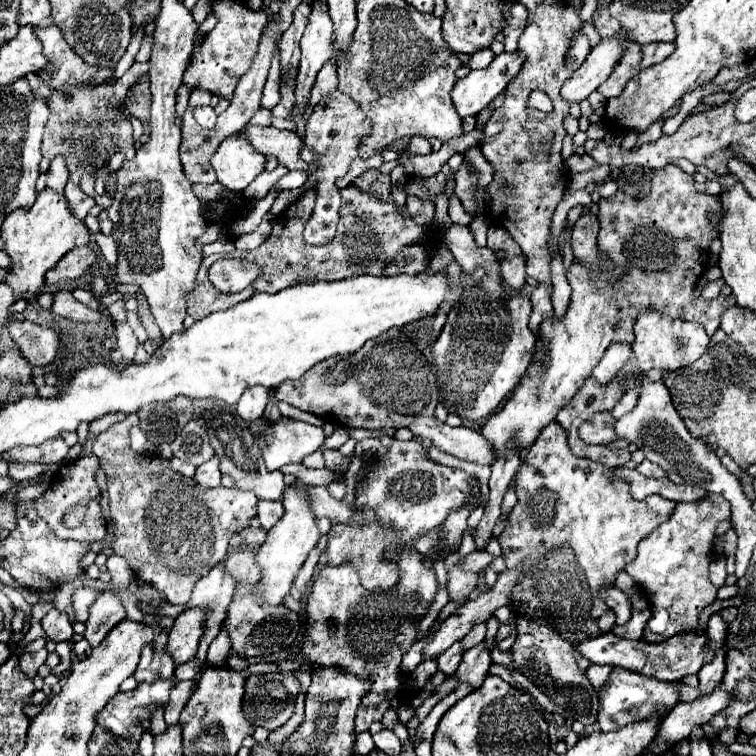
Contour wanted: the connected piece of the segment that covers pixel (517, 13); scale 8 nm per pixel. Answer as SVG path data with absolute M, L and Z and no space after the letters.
M514 2L504 13L507 21L506 28L501 32L504 35L504 50L514 52L518 47L518 40L523 33L528 18L528 9L519 2Z

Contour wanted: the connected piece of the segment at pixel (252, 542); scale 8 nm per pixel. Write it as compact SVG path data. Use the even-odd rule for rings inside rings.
M244 528L242 532L240 532L240 536L242 536L242 544L244 546L248 546L248 548L258 548L258 546L262 546L264 542L266 542L266 536L268 536L268 530L264 530L264 528Z

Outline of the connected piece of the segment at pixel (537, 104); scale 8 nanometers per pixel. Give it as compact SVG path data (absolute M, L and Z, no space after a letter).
M534 90L534 92L530 94L528 106L536 108L536 110L540 110L540 112L544 112L544 114L550 114L550 112L552 112L552 102L550 102L548 94L542 92L542 90Z

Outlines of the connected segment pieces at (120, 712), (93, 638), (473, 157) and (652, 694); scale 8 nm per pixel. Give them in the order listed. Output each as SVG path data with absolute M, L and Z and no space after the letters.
M168 678L168 680L156 680L152 684L140 684L136 690L132 692L118 692L102 710L100 714L96 714L96 724L100 724L102 728L110 730L112 734L126 738L126 740L134 740L140 742L140 736L144 730L150 728L150 714L154 712L154 708L158 704L166 704L168 702L168 694L172 690L172 686L176 684L176 678Z
M104 592L98 596L98 600L90 606L90 618L86 622L84 638L90 642L90 646L98 646L102 638L126 616L122 612L122 602L116 594Z
M468 148L466 150L466 160L468 164L462 164L460 170L454 174L456 178L456 194L460 196L464 208L476 216L476 202L474 202L474 192L478 188L484 188L492 182L494 168L492 164L484 158L480 148Z
M614 668L604 688L600 688L598 696L600 696L600 710L598 710L600 730L610 732L610 730L620 730L620 726L626 726L630 722L650 718L650 714L662 710L662 706L672 710L678 704L678 686L670 682L660 682L656 678L640 676L624 668Z

